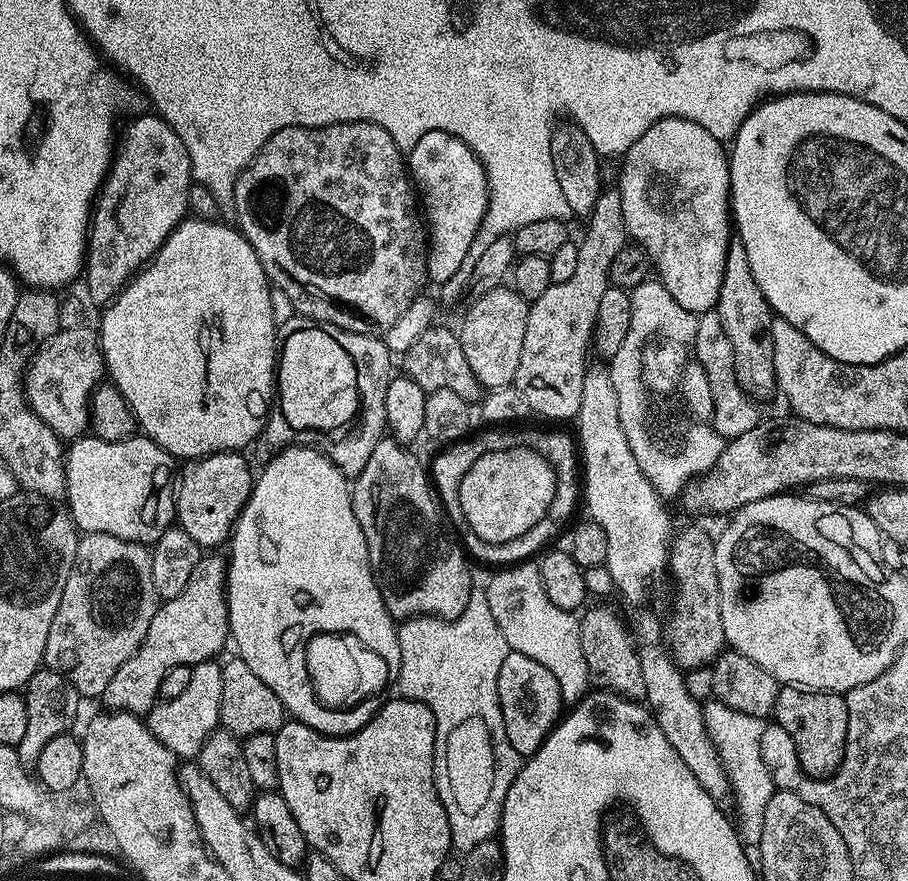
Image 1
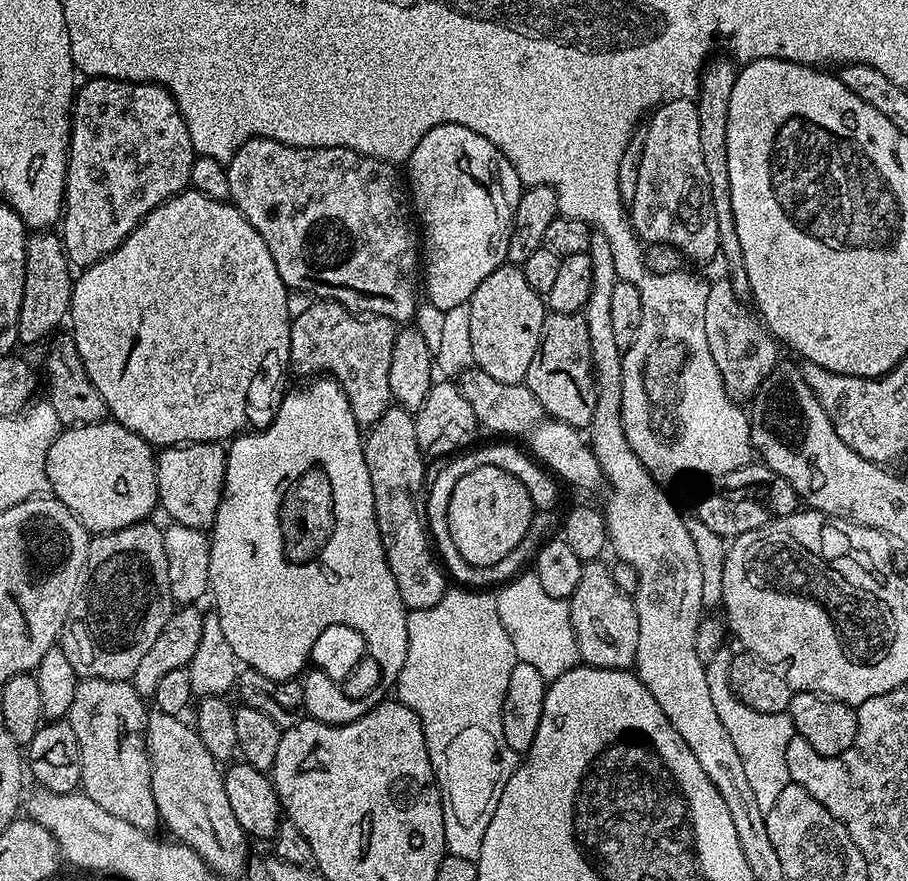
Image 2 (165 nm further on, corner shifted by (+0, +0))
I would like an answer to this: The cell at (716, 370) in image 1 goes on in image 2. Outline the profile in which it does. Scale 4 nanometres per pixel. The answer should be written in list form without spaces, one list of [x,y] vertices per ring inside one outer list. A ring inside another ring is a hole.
[[[731,279],[712,280],[706,294],[706,342],[710,342],[710,354],[714,354],[714,362],[718,366],[718,374],[722,374],[722,382],[726,386],[729,396],[737,402],[751,401],[758,386],[769,374],[776,369],[778,357],[776,348],[778,341],[767,327],[758,319],[757,313],[751,307],[744,305],[745,301],[738,294],[734,294]]]

